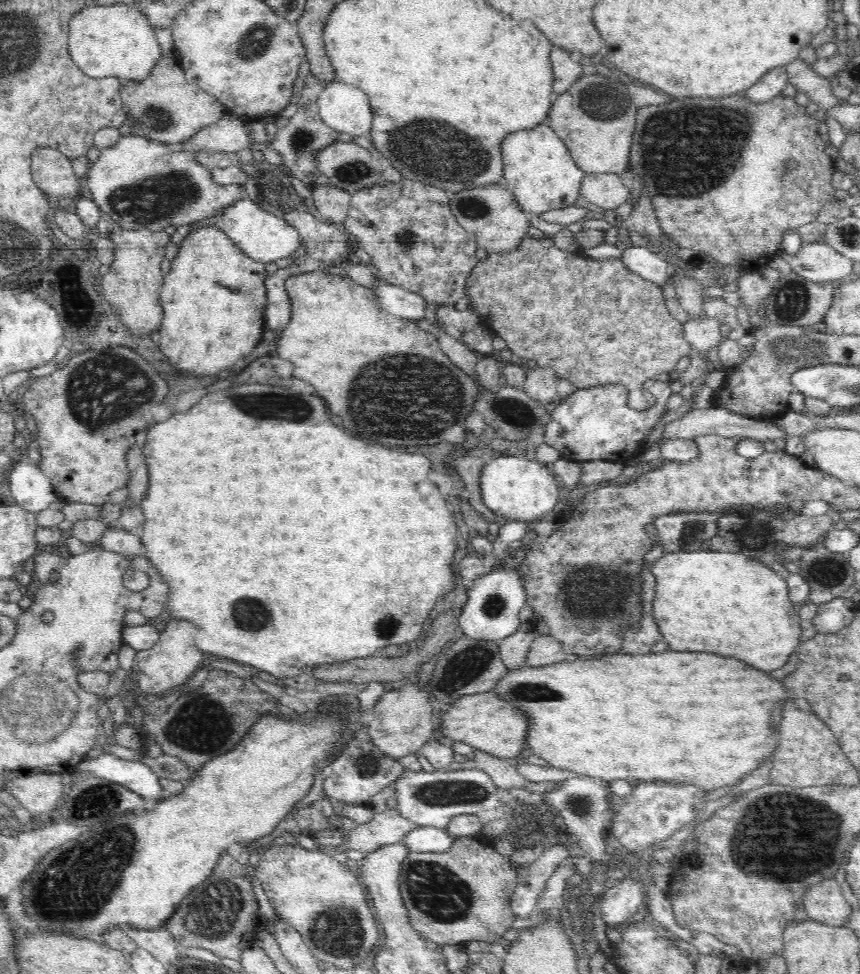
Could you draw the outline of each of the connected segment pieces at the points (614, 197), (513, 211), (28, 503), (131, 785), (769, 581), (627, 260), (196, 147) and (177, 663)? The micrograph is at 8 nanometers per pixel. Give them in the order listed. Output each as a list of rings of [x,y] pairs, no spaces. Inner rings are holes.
[[[587,173],[582,182],[580,194],[582,200],[590,204],[596,204],[603,209],[612,209],[628,200],[629,191],[618,173]]]
[[[501,183],[465,189],[455,193],[449,200],[454,218],[470,234],[473,234],[477,246],[488,253],[507,253],[513,251],[522,242],[530,228],[530,220],[516,202],[514,195]]]
[[[22,452],[17,455],[8,476],[11,495],[20,508],[31,513],[48,509],[48,505],[60,499],[50,478],[42,473],[41,468],[25,459]]]
[[[102,753],[97,758],[85,758],[73,771],[79,777],[92,775],[117,782],[122,784],[122,789],[126,792],[136,792],[144,799],[160,800],[169,795],[158,782],[159,777],[142,761],[135,762],[115,757],[110,753]]]
[[[698,549],[694,552],[675,552],[664,553],[656,562],[651,566],[654,576],[656,576],[655,583],[655,597],[652,603],[652,614],[656,624],[661,632],[661,640],[668,644],[669,650],[678,652],[714,652],[720,656],[730,656],[730,658],[740,658],[744,662],[748,662],[750,666],[756,666],[758,670],[776,670],[782,668],[790,654],[795,652],[796,647],[800,645],[800,635],[802,628],[800,627],[800,618],[798,612],[794,609],[791,599],[788,598],[789,588],[786,581],[780,574],[776,574],[770,567],[756,561],[750,557],[746,557],[739,553],[708,551]]]
[[[644,246],[628,247],[621,256],[628,270],[662,287],[670,278],[670,266],[659,253],[654,253]]]
[[[226,114],[218,122],[205,126],[194,136],[187,138],[179,149],[191,157],[196,152],[212,150],[233,155],[250,146],[249,131],[245,121],[236,115]]]
[[[174,618],[165,620],[165,629],[160,633],[158,642],[148,650],[136,651],[133,676],[135,688],[144,694],[160,694],[168,688],[184,685],[195,674],[199,663],[204,660],[196,656],[198,648],[194,644],[198,628],[188,620]]]

